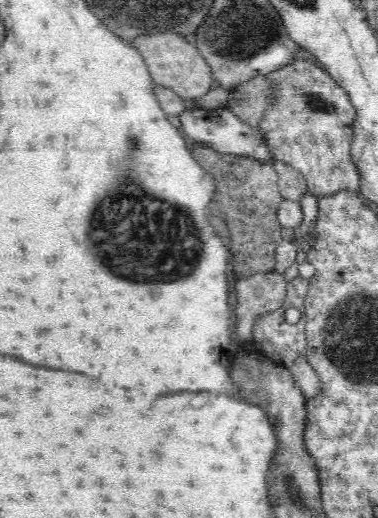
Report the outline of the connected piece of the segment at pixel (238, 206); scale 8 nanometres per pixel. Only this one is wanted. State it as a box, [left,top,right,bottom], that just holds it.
[189,140,283,280]

